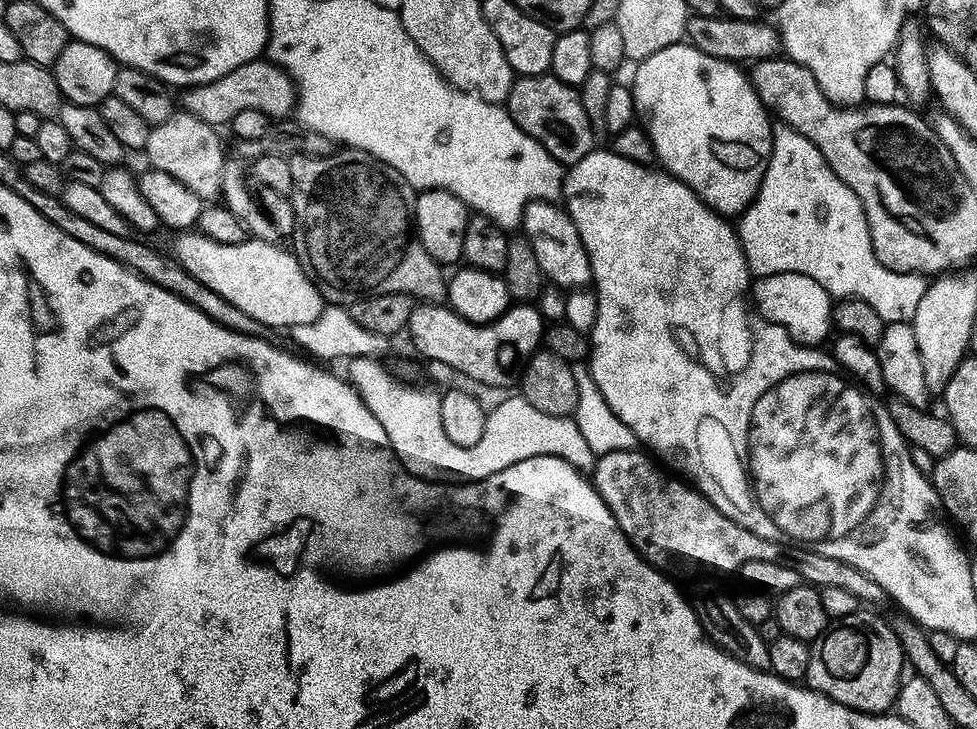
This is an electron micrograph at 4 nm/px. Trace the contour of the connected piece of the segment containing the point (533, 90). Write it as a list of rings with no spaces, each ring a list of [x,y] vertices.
[[[545,74],[513,79],[506,107],[516,125],[537,140],[560,164],[574,165],[594,150],[592,143],[598,136],[590,126],[590,118],[586,118],[586,110],[582,110],[579,91],[556,76]]]

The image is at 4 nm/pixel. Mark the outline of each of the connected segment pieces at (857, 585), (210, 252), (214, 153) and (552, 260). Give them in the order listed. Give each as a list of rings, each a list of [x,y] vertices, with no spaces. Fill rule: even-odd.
[[[644,450],[597,455],[596,469],[590,473],[590,479],[602,502],[608,504],[610,514],[614,514],[624,537],[635,546],[636,553],[655,568],[669,573],[684,572],[687,568],[713,568],[716,572],[736,574],[746,562],[778,562],[790,566],[790,570],[798,570],[801,581],[813,588],[839,586],[854,594],[864,606],[889,603],[888,592],[862,570],[838,562],[838,558],[809,551],[807,547],[793,547],[746,530],[726,518],[726,514],[722,514],[722,510],[718,510],[718,506],[709,502],[695,486],[669,474],[651,458]]]
[[[198,230],[181,232],[175,237],[171,255],[202,286],[210,286],[214,294],[222,294],[226,302],[234,302],[238,310],[250,314],[265,329],[284,328],[291,330],[306,322],[314,322],[326,307],[324,295],[304,273],[303,266],[287,247],[279,248],[276,242],[249,238],[241,244],[214,242]]]
[[[176,110],[170,118],[166,118],[166,122],[152,128],[142,152],[148,155],[147,163],[151,167],[166,170],[166,174],[178,178],[182,186],[190,186],[198,198],[212,202],[221,195],[222,170],[226,159],[224,144],[216,132],[219,131],[213,125],[202,122],[202,118],[194,118],[194,114]]]
[[[551,200],[530,202],[520,219],[520,228],[530,246],[534,246],[534,258],[538,258],[538,266],[551,283],[565,290],[587,289],[592,284],[590,258],[567,207]]]

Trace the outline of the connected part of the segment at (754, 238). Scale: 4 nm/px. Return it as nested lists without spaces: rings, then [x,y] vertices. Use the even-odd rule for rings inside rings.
[[[773,127],[768,169],[758,194],[739,217],[738,235],[746,254],[748,271],[753,277],[787,272],[806,274],[806,278],[814,278],[814,282],[818,282],[818,286],[825,288],[833,298],[857,296],[870,302],[870,306],[874,306],[874,310],[878,310],[878,314],[882,314],[882,318],[889,324],[911,321],[914,310],[918,310],[918,302],[922,302],[925,277],[915,272],[895,272],[878,262],[870,242],[870,230],[862,202],[854,190],[850,190],[850,186],[846,186],[846,182],[842,182],[842,178],[830,170],[826,158],[822,158],[814,142],[802,138],[802,134],[790,127]]]

